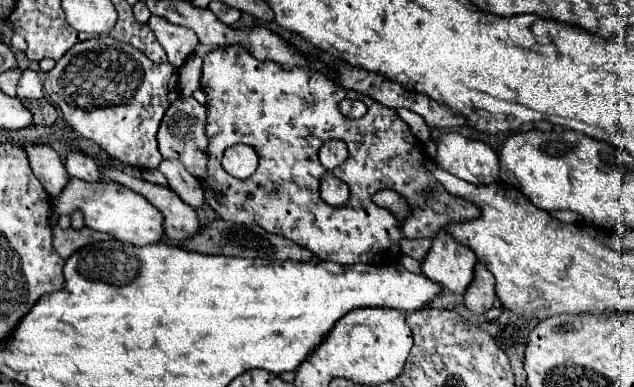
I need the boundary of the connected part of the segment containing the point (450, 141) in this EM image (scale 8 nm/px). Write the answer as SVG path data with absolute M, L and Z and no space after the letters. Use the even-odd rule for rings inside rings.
M443 133L437 139L435 161L441 169L473 185L489 185L499 179L495 151L483 141L467 139L461 133Z

